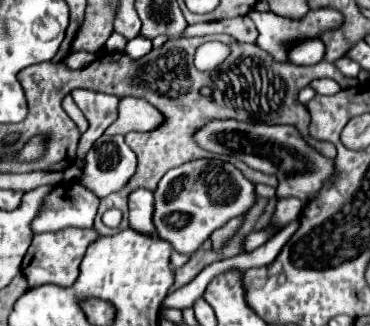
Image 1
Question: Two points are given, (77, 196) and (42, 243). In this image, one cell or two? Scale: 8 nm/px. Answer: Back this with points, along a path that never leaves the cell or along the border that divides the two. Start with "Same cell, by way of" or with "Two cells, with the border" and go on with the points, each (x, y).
Two cells, with the border (35, 235), (44, 232), (59, 232), (60, 230), (64, 230), (64, 228), (69, 227), (81, 229), (88, 229), (93, 227)

